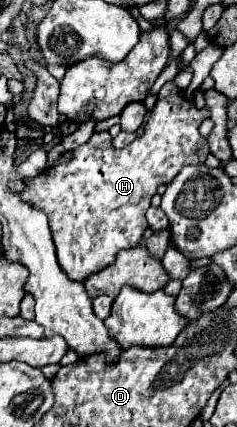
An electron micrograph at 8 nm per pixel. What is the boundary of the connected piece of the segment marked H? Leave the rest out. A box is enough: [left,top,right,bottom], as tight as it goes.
[20,82,210,282]

